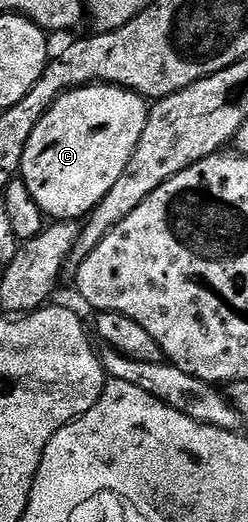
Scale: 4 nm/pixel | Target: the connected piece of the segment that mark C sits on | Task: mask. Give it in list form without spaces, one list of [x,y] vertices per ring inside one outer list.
[[[90,85],[60,95],[39,125],[35,125],[25,145],[19,172],[39,209],[53,221],[84,220],[90,211],[97,208],[99,201],[111,193],[111,185],[115,185],[123,169],[127,169],[127,161],[131,161],[131,153],[135,153],[135,145],[139,145],[139,137],[143,137],[143,125],[147,125],[148,116],[146,100],[124,87]]]

